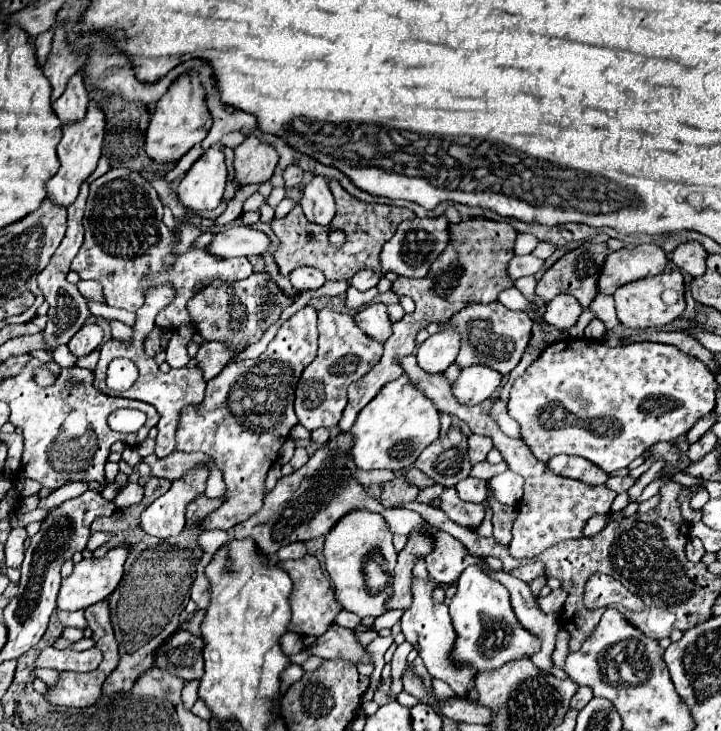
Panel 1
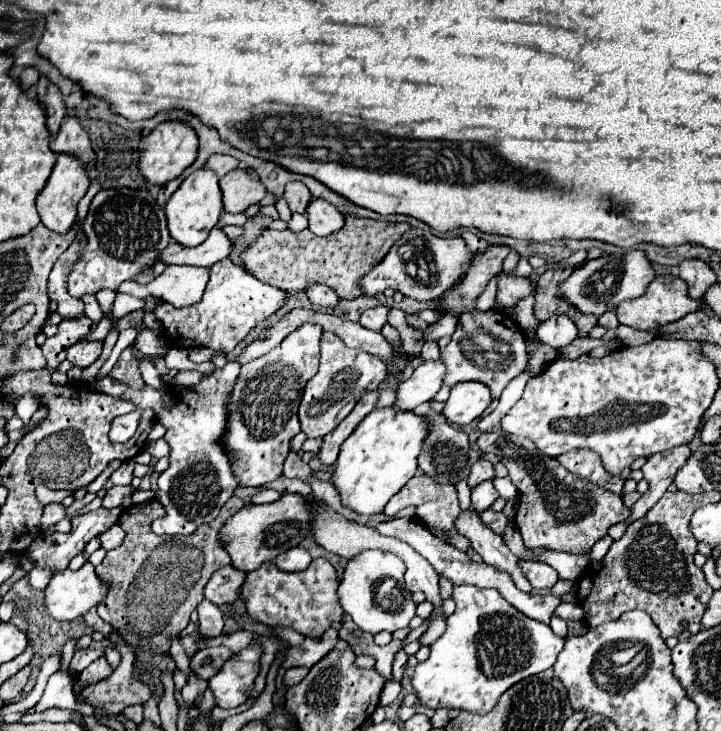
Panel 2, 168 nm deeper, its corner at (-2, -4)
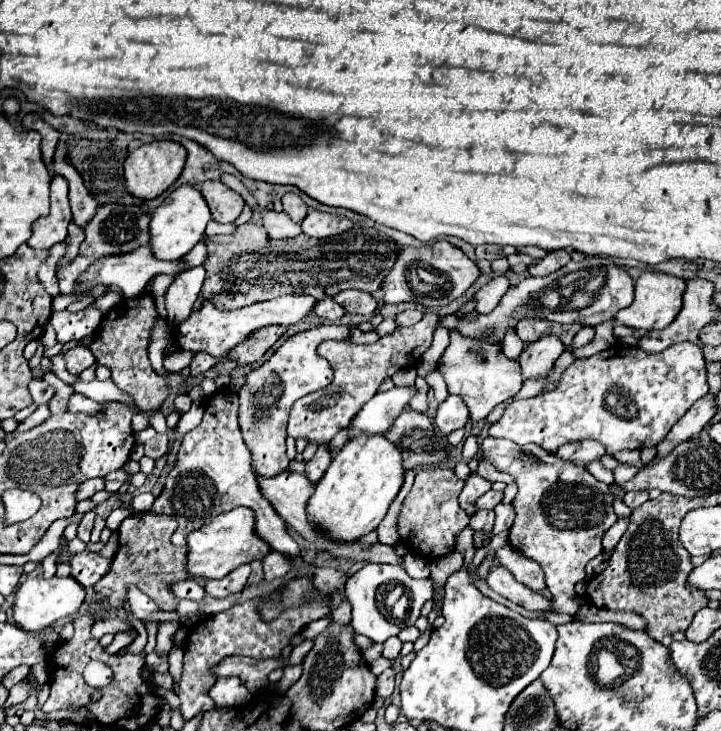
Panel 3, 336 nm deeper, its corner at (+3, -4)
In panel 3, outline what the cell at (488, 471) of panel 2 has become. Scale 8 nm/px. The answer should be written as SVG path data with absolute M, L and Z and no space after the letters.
M470 473L470 477L466 479L466 485L464 485L462 493L460 493L460 507L472 517L474 511L476 511L476 499L482 497L490 487L492 487L490 481L482 479L476 473Z

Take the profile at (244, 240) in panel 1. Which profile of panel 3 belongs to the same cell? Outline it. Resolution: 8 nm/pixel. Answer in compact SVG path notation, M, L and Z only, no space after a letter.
M138 247L130 253L120 253L120 255L108 255L108 257L102 257L98 259L94 265L90 265L80 277L78 277L78 285L76 291L72 291L72 295L78 295L78 293L88 293L90 289L94 289L96 285L114 285L114 287L120 287L122 289L122 295L124 297L136 297L138 293L142 293L142 289L146 287L146 283L156 275L156 273L170 273L174 275L178 269L182 267L180 261L158 261L152 253L150 253L150 247Z

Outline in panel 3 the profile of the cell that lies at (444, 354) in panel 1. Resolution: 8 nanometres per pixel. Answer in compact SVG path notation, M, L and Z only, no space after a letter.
M394 387L386 393L376 393L350 421L348 425L348 439L356 435L378 435L390 429L394 417L408 407L408 401L416 393L414 387Z

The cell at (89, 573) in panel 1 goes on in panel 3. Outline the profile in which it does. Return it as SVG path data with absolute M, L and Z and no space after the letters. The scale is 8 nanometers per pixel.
M26 577L22 581L22 585L16 591L16 599L14 599L14 621L18 627L22 627L24 631L42 631L46 627L50 627L54 621L64 619L74 615L80 605L84 603L84 587L78 585L72 577L52 577L52 579L44 579L44 577Z

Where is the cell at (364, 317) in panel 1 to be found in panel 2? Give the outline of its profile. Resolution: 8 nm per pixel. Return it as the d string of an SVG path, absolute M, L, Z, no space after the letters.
M379 305L379 307L373 307L373 309L367 309L363 315L361 315L361 325L371 329L371 331L381 331L383 325L387 323L387 313L389 313L389 307L385 305Z

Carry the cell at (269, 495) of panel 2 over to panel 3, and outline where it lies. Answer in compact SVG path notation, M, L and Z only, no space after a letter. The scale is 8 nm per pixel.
M216 391L204 407L204 419L200 427L192 429L184 435L178 463L170 471L166 487L162 495L154 501L152 513L164 513L178 521L178 529L172 535L172 543L176 547L184 547L186 533L190 529L198 529L210 523L218 513L230 511L234 507L248 507L254 511L254 531L256 535L268 543L268 547L276 553L282 553L296 561L300 557L300 549L296 541L286 533L286 523L274 513L274 507L258 493L256 475L250 469L250 451L242 439L240 425L238 425L238 395L228 391Z

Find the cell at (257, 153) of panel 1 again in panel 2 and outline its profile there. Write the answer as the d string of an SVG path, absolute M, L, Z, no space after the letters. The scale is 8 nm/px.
M237 167L221 177L219 185L223 191L223 207L229 213L241 213L267 195L267 189L251 169Z

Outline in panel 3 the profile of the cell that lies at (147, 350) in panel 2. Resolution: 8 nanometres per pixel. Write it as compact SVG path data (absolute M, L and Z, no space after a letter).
M178 349L178 351L174 351L172 355L164 357L164 367L166 367L168 371L172 371L172 373L178 373L178 371L182 371L184 367L190 365L192 357L194 357L192 351L186 351L186 349L180 351L180 349Z

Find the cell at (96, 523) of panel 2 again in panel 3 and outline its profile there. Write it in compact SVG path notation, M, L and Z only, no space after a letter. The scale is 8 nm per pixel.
M90 511L90 513L86 513L84 517L82 517L82 521L80 521L80 525L78 525L78 539L82 539L84 543L88 543L90 541L90 531L92 531L92 527L94 527L94 511Z

